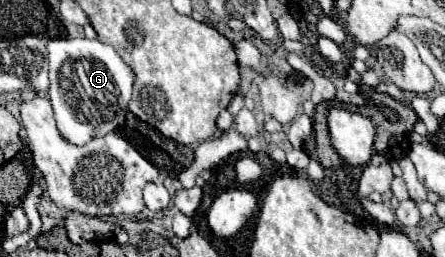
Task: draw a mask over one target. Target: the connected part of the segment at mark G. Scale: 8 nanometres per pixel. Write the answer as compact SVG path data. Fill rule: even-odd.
M85 36L49 40L47 52L51 80L49 98L61 136L71 144L81 146L95 136L115 132L125 122L133 88L133 70L111 46Z

